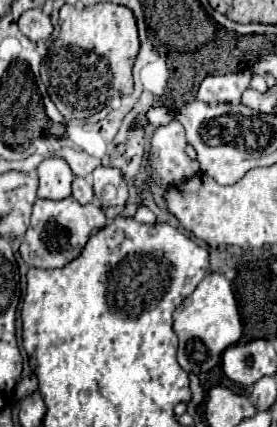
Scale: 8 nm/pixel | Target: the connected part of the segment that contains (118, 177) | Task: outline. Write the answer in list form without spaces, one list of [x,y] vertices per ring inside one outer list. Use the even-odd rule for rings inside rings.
[[[95,168],[93,188],[101,206],[119,206],[127,202],[129,188],[119,168]]]

